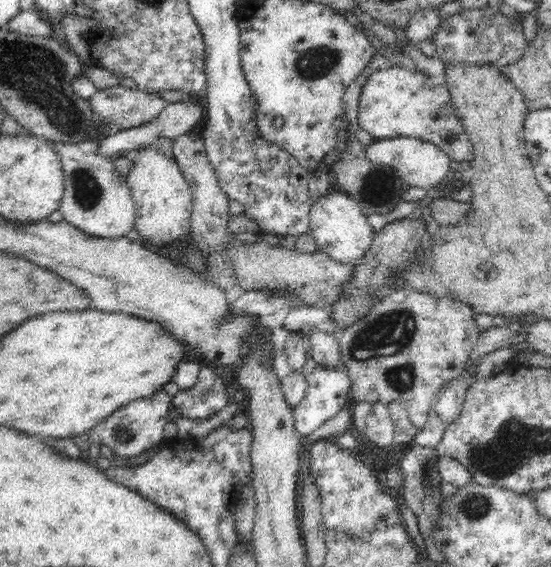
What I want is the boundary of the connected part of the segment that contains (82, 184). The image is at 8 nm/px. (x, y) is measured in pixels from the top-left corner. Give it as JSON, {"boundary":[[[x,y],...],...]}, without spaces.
{"boundary":[[[51,142],[62,164],[65,177],[64,196],[59,206],[63,220],[89,236],[97,238],[121,238],[134,229],[136,221],[135,203],[126,177],[115,170],[114,159],[95,153],[85,153],[79,149],[79,143]]]}

